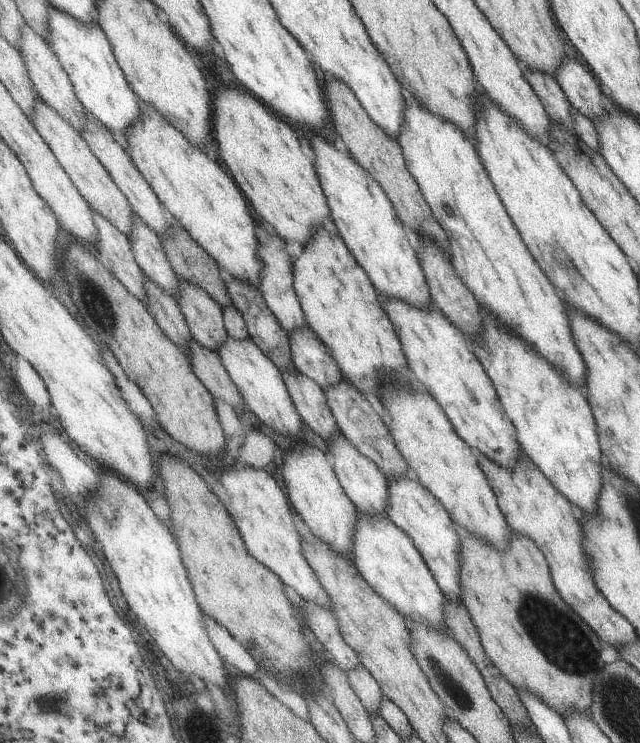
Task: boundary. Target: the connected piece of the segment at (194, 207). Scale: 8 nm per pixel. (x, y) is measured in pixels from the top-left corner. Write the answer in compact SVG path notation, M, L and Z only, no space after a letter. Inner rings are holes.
M142 104L141 114L138 124L134 124L126 132L126 153L130 156L134 166L150 184L150 188L162 205L172 214L174 222L182 226L188 236L216 262L223 275L238 280L238 282L250 284L252 288L258 288L262 268L264 268L262 258L258 254L261 235L260 229L250 215L244 194L220 161L212 160L203 149L192 146L158 112L152 110L150 106Z

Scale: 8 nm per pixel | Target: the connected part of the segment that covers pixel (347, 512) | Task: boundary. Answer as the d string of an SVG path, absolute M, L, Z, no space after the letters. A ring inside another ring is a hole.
M301 439L292 452L286 453L280 467L290 504L300 514L316 540L330 546L330 550L338 552L338 556L354 560L354 528L358 526L358 512L344 493L328 453Z

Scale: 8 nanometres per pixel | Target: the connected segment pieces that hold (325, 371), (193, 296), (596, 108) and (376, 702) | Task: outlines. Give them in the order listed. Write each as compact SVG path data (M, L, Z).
M307 327L289 334L289 344L295 370L322 390L343 380L342 372L334 364L334 358L330 358L324 342L320 342Z
M178 279L177 301L192 339L203 348L218 352L228 338L223 322L223 308L202 288Z
M572 57L563 60L555 76L572 107L593 121L604 114L604 94L600 92L601 88L596 84L594 77L586 67Z
M362 666L348 670L346 677L348 678L350 688L354 690L366 711L369 714L378 716L378 708L380 708L380 702L384 698L378 682L375 682L368 670Z

